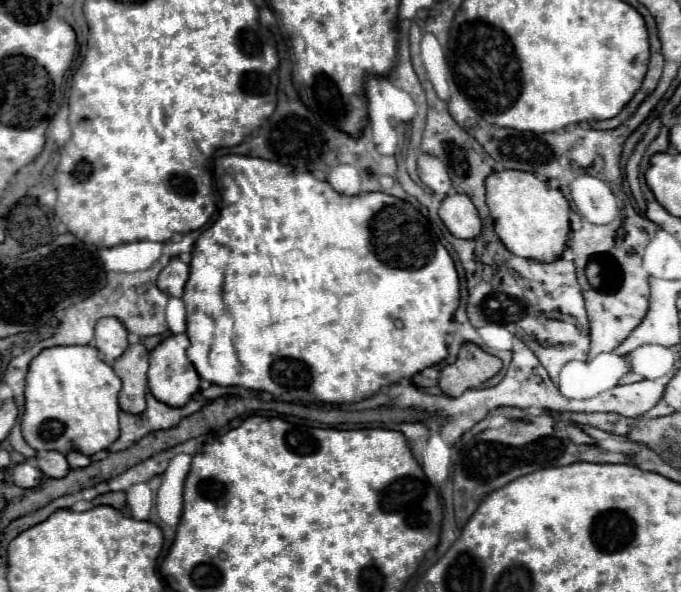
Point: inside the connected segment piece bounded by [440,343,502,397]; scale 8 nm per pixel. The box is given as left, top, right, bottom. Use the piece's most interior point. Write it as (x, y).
(473, 366)

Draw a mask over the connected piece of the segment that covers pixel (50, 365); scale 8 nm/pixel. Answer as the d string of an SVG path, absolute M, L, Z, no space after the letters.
M90 345L50 347L34 357L26 375L26 405L22 415L22 435L36 451L54 449L62 455L80 451L94 455L108 449L118 437L118 393L120 377L98 357Z

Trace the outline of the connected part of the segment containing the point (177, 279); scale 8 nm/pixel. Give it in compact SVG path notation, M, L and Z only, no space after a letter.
M178 257L172 259L158 275L158 289L162 289L166 295L182 297L184 285L188 281L188 265L182 263Z

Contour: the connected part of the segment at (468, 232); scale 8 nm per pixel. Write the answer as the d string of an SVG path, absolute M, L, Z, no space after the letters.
M448 193L438 211L448 231L458 239L474 239L482 233L482 219L470 197L460 193Z

